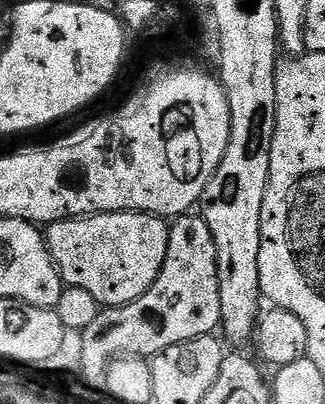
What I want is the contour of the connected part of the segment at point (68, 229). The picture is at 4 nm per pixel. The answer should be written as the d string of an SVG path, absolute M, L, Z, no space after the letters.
M110 211L108 215L91 215L79 219L62 219L60 223L48 224L44 232L45 243L53 258L57 272L65 287L87 289L102 308L122 307L133 303L159 277L163 261L167 257L170 224L155 215L142 215L140 211Z

